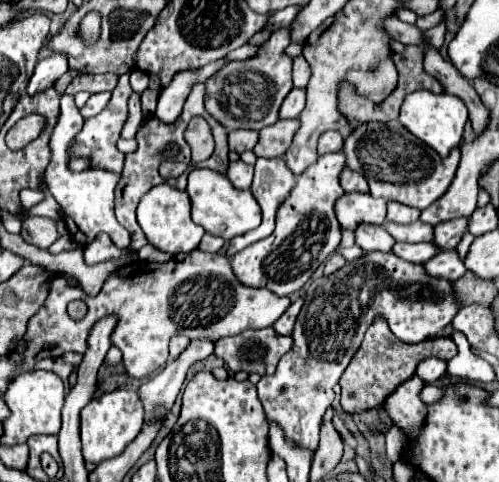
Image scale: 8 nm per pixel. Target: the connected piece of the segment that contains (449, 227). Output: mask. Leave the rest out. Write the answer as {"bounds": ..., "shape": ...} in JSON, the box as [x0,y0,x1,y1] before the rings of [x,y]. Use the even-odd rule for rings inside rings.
{"bounds":[435,218,469,250],"shape":[[[455,218],[435,226],[435,244],[441,250],[451,250],[461,242],[461,236],[469,228],[469,218]]]}

